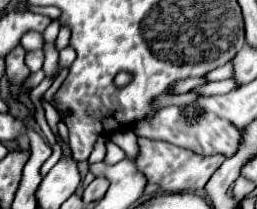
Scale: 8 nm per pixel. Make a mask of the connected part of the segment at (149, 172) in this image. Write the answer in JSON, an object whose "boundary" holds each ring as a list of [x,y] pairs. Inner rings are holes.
{"boundary":[[[138,136],[138,170],[148,178],[148,182],[158,184],[164,192],[184,192],[184,190],[202,190],[208,178],[226,160],[226,156],[216,154],[210,157],[198,156],[190,150],[176,148],[160,140],[148,140]]]}

